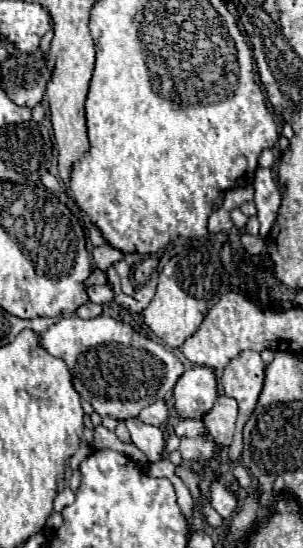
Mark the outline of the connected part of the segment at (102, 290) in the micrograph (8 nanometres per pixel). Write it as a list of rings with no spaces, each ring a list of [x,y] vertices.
[[[108,285],[92,286],[87,290],[89,300],[97,304],[105,304],[114,300],[114,293]]]

